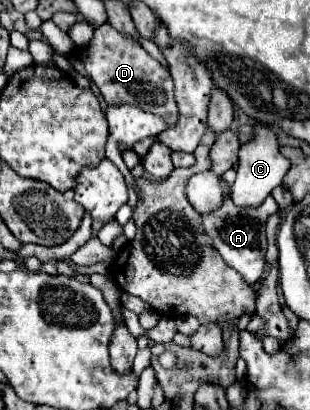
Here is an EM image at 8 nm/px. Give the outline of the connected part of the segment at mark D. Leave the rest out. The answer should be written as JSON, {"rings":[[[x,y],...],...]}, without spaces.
{"rings":[[[109,23],[95,29],[95,37],[85,53],[81,53],[89,79],[99,87],[107,105],[135,105],[143,111],[155,113],[169,121],[169,127],[177,123],[177,103],[173,99],[173,79],[169,71],[155,61],[137,41],[129,41],[123,33],[117,33]]]}

